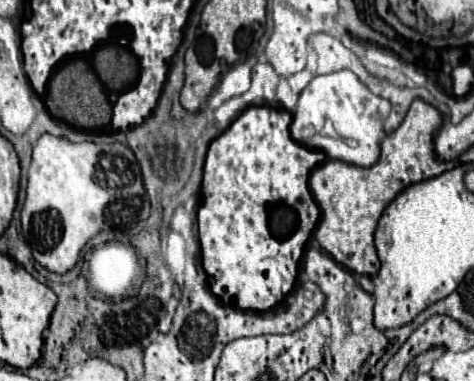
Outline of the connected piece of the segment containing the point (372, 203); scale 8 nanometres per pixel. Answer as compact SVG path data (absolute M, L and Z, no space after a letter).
M414 100L398 130L382 140L382 156L370 168L350 166L340 160L326 160L310 178L310 190L320 206L320 222L314 232L318 244L342 266L354 274L376 276L380 262L374 248L374 230L382 210L410 184L440 176L458 162L438 162L434 156L434 132L442 126L442 116L436 108L422 100Z

